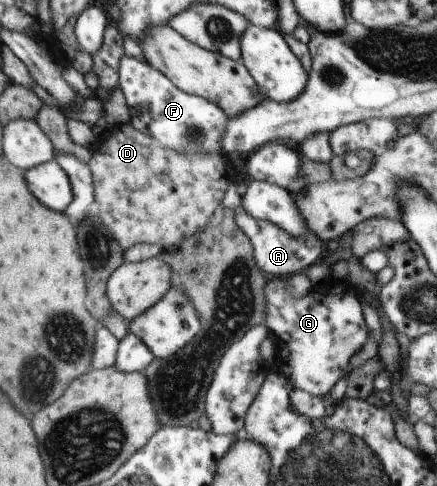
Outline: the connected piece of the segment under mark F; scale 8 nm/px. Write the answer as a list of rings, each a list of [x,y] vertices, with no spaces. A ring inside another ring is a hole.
[[[125,54],[120,58],[119,86],[130,111],[129,123],[142,134],[152,136],[162,148],[188,154],[223,153],[220,136],[224,134],[229,118],[214,102],[180,90],[152,65]]]

